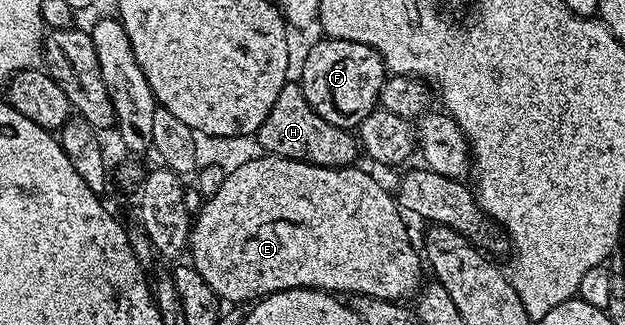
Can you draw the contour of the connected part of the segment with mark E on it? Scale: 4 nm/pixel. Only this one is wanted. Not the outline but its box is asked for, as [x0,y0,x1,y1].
[188,155,424,303]

